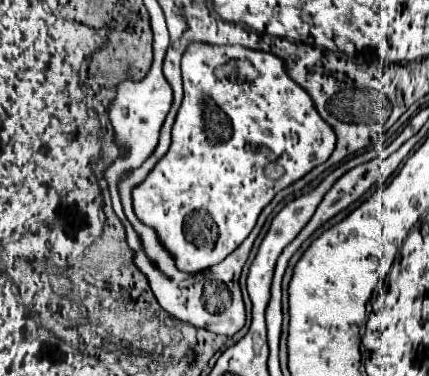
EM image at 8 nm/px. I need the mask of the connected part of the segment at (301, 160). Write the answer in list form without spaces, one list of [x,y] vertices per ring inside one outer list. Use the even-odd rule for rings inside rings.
[[[191,42],[183,54],[181,72],[183,72],[185,98],[183,98],[183,104],[177,112],[175,124],[173,124],[171,146],[169,146],[167,154],[147,174],[147,178],[131,190],[133,212],[145,226],[149,226],[157,232],[165,250],[175,258],[175,266],[187,274],[203,272],[203,270],[219,264],[221,260],[225,260],[249,236],[249,232],[255,230],[253,226],[257,226],[261,216],[263,216],[260,234],[253,244],[239,279],[246,309],[246,323],[220,349],[220,352],[223,353],[245,336],[251,325],[252,303],[247,291],[246,280],[250,265],[273,218],[288,202],[315,188],[335,169],[333,162],[329,162],[329,169],[315,180],[311,180],[309,185],[303,184],[301,186],[299,184],[301,178],[307,176],[305,175],[307,172],[311,172],[319,164],[325,164],[325,160],[331,158],[333,150],[337,146],[347,146],[347,142],[337,144],[337,134],[335,134],[333,126],[327,124],[317,114],[313,98],[287,74],[285,60],[271,54],[271,52],[251,50],[245,46],[213,46],[213,44],[205,44],[205,42]],[[269,164],[283,166],[285,174],[281,178],[269,178],[265,174],[265,168]],[[271,202],[280,203],[273,206],[274,210],[271,210],[271,214],[263,214],[263,210],[267,206],[271,206]]]

